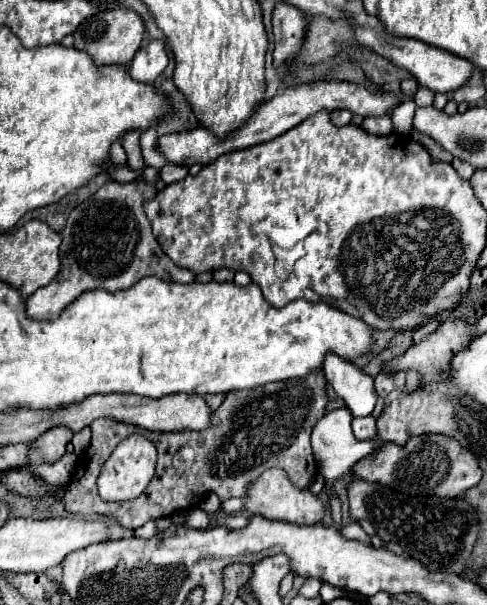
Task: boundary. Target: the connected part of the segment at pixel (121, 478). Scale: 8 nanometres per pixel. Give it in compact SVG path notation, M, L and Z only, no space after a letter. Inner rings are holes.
M132 434L132 436L124 438L114 448L114 452L110 454L106 464L102 466L102 472L96 480L100 498L102 500L132 500L132 498L136 498L138 494L142 494L142 490L152 480L154 468L156 468L156 448L154 448L154 444L146 438L142 438L140 434Z

